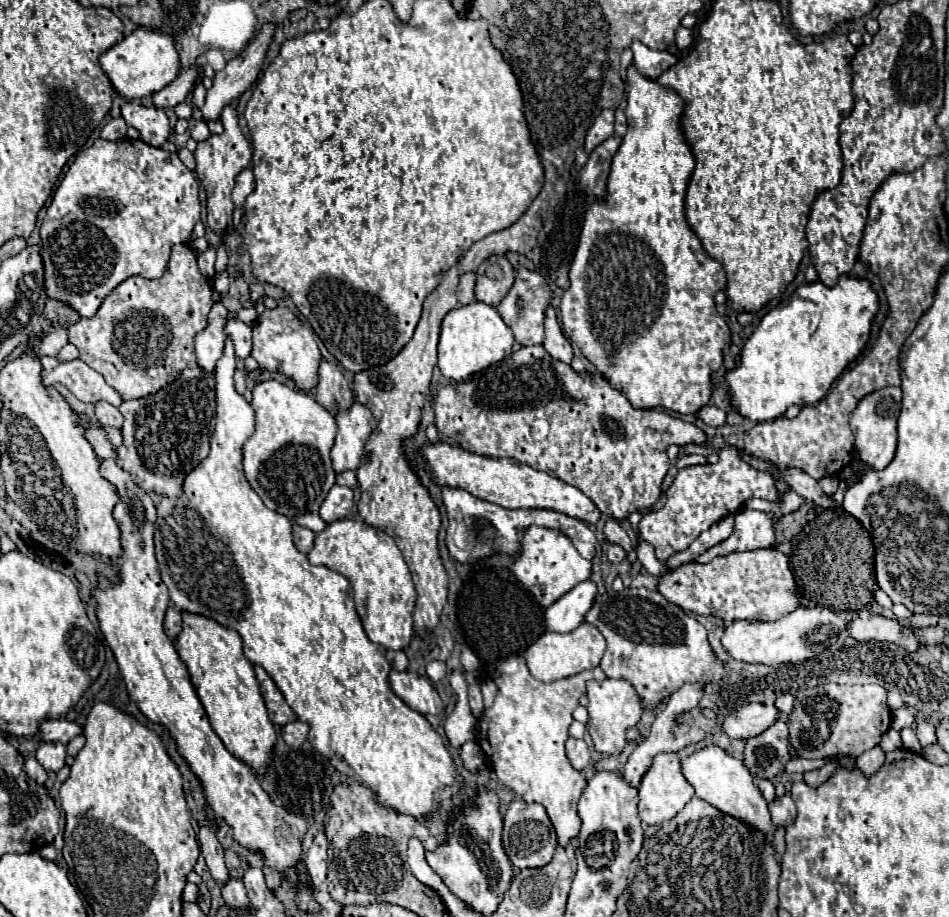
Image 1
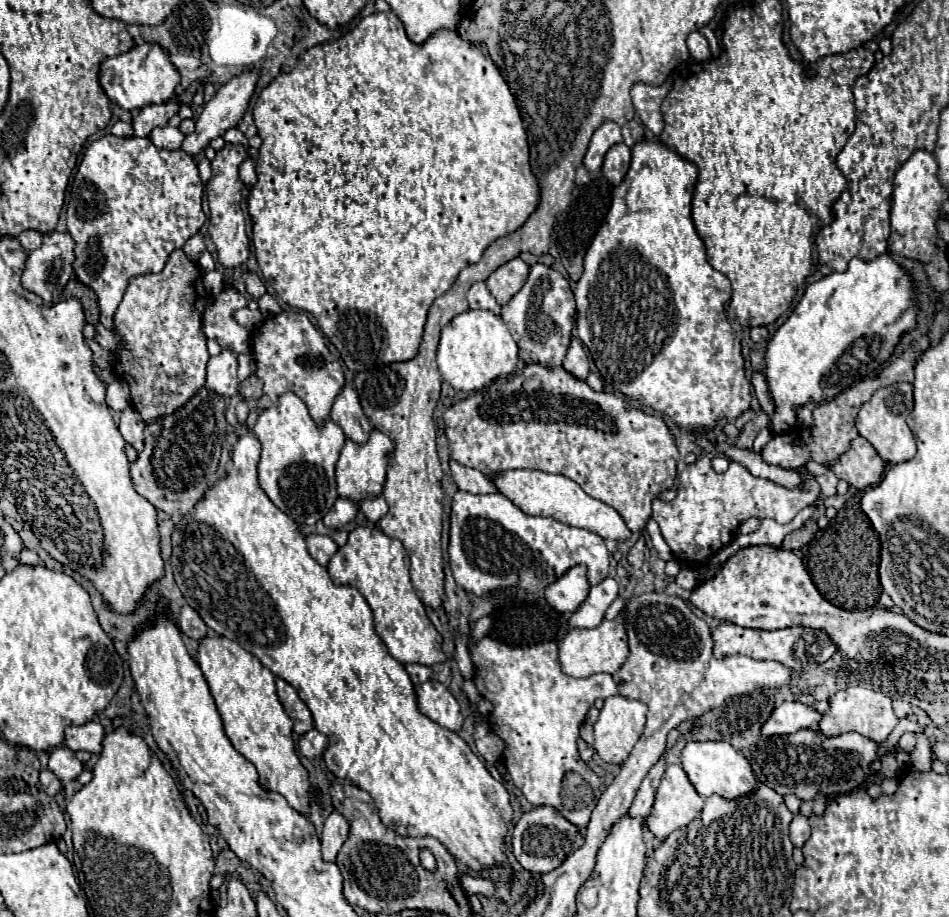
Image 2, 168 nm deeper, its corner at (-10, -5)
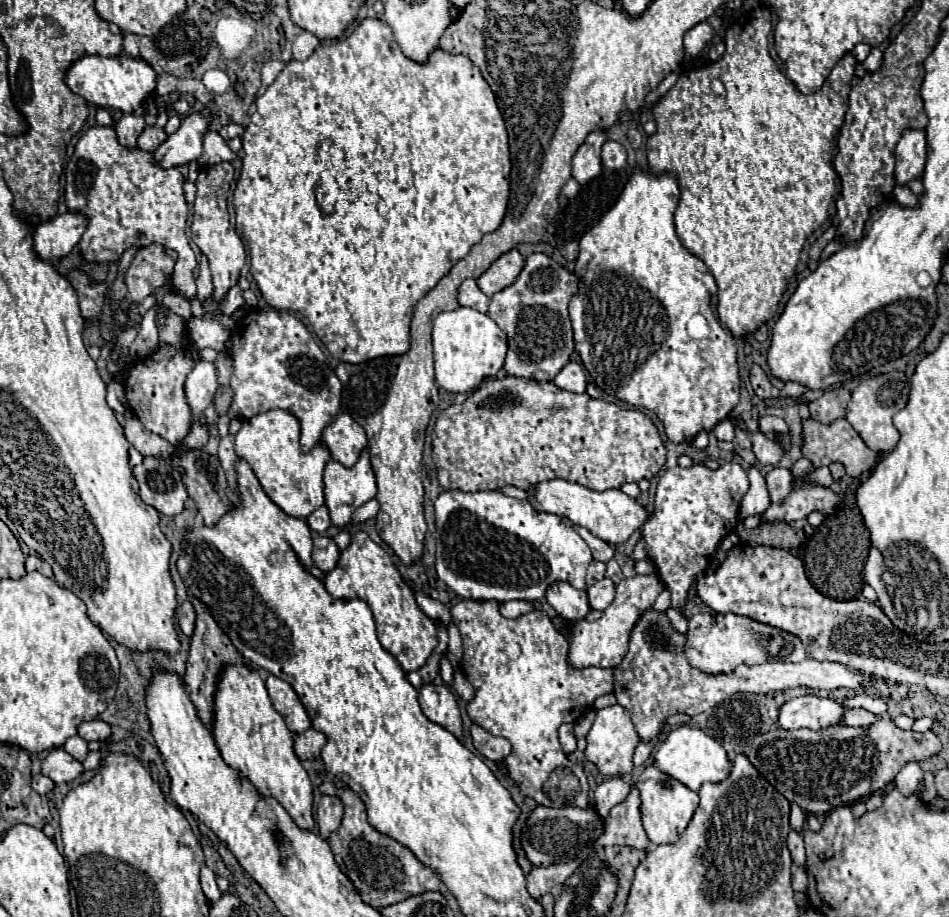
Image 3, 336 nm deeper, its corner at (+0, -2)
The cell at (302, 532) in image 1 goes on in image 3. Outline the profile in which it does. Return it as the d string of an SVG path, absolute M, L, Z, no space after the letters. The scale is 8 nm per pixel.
M330 536L314 538L314 562L320 570L330 572L338 564L338 558L340 558L340 550Z

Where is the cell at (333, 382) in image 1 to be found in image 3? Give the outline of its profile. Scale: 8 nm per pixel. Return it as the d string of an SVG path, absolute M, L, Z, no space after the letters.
M338 414L338 418L328 424L322 436L322 444L328 448L332 460L348 468L358 462L362 450L368 446L364 428L346 414Z

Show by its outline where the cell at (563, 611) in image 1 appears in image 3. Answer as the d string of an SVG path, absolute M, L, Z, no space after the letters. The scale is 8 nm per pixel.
M602 578L602 580L598 580L594 586L588 588L590 606L592 606L594 610L604 610L604 608L614 600L614 594L616 594L614 582L612 582L610 578Z

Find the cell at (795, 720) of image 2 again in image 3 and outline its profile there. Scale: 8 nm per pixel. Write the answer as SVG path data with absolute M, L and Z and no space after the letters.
M806 694L800 698L792 698L782 706L778 726L786 730L796 728L824 730L828 726L840 724L844 710L846 708L834 698L820 698L814 694Z

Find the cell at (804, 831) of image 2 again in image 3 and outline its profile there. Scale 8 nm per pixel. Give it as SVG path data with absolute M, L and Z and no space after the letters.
M790 832L788 834L788 850L792 854L792 860L796 866L800 866L802 870L806 870L806 852L804 852L804 840L798 832Z

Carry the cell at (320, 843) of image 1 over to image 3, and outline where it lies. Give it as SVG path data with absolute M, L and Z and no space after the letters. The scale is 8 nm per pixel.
M324 794L318 806L318 828L322 838L328 838L334 828L338 828L340 820L344 816L344 804L338 796L328 796Z

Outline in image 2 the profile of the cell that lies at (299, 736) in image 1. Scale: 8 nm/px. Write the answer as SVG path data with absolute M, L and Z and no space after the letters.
M316 729L304 733L300 739L298 739L298 751L308 757L308 759L314 759L318 755L322 755L322 751L326 749L328 745L328 737Z

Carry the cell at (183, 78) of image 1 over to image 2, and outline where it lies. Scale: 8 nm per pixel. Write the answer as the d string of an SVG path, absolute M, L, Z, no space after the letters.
M174 97L172 101L148 105L148 107L140 109L132 121L134 135L136 137L148 137L156 125L168 125L168 121L178 113L180 105L182 105L182 101L178 97Z

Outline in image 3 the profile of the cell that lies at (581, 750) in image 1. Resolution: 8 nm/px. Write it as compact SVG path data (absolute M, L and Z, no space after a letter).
M562 724L560 730L558 730L558 734L560 734L562 750L564 750L566 754L574 752L574 750L576 750L576 738L574 738L574 732L572 732L572 724Z

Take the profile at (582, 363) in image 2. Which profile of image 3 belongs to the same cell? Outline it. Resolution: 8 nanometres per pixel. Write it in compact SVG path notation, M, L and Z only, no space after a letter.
M570 362L566 364L566 368L562 368L558 372L558 376L554 378L554 384L562 390L568 390L568 392L576 392L576 394L582 394L586 392L586 374L584 374L584 368L578 364L578 362Z

